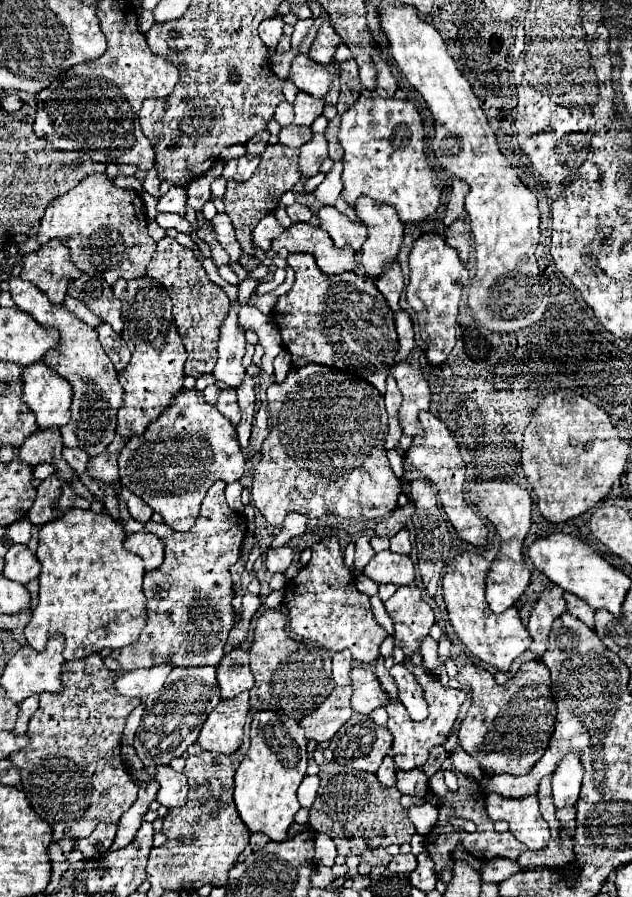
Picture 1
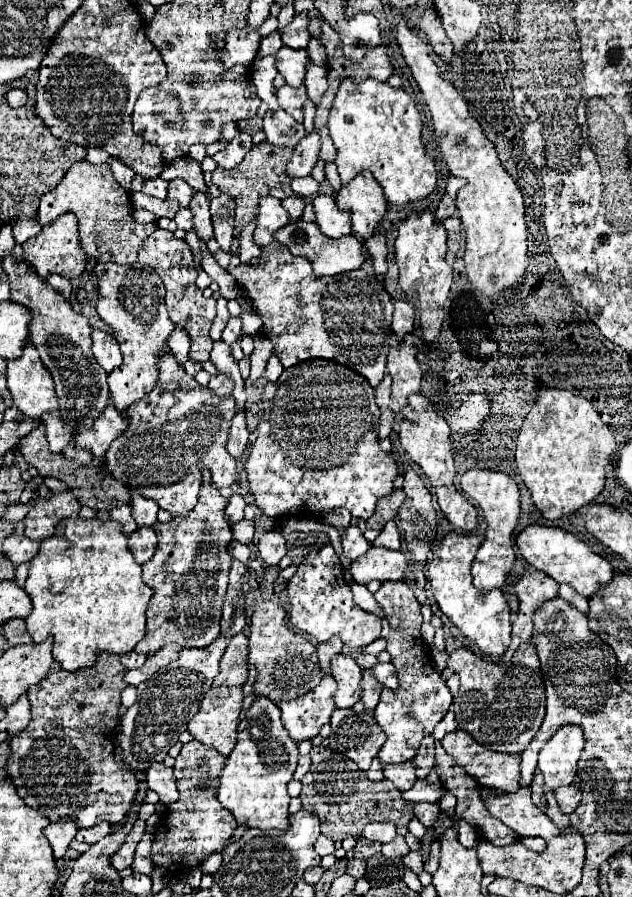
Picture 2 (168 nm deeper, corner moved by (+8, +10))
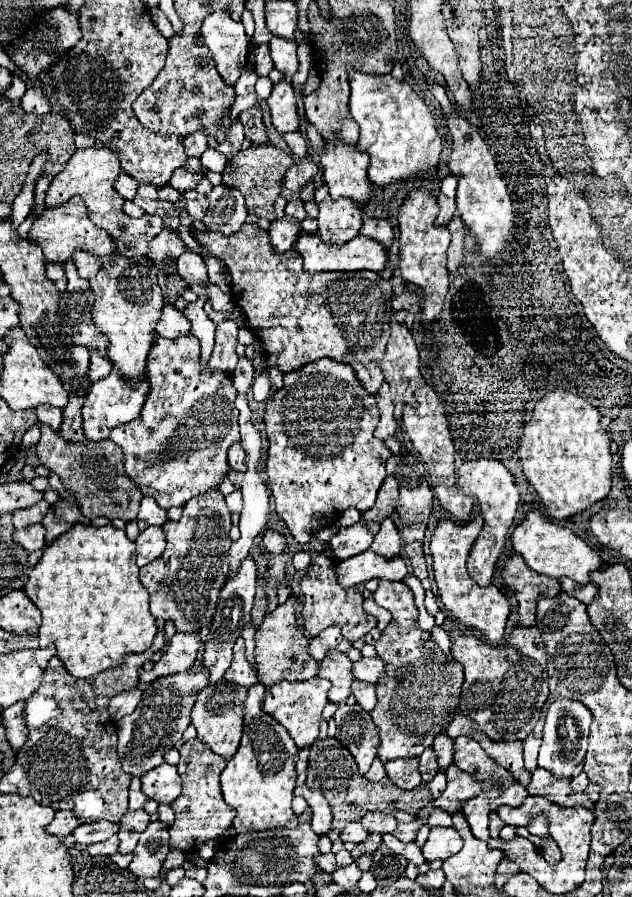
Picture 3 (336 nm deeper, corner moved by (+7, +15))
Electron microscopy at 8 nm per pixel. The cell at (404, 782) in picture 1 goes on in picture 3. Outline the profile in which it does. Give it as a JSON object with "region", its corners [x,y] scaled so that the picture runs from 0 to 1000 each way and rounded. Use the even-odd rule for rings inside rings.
{"region":[[[634,845],[634,847],[609,849],[609,858],[619,872],[628,874],[631,878],[650,881],[666,874],[666,861],[660,856],[660,845]]]}

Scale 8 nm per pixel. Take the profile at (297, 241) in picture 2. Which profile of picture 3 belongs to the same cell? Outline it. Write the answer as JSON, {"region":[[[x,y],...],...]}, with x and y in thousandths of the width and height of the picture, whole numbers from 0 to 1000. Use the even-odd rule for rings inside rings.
{"region":[[[476,259],[464,276],[479,285],[479,299],[486,299],[489,303],[505,303],[505,301],[590,301],[590,303],[603,303],[612,292],[612,279],[600,270],[578,265],[578,263],[562,263],[562,268],[552,268],[543,274],[527,274],[527,272],[514,272],[502,261]]]}

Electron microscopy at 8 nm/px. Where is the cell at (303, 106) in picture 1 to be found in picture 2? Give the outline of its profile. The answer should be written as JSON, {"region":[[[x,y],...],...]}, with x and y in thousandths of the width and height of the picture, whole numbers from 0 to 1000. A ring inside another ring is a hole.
{"region":[[[449,95],[437,101],[437,110],[440,110],[440,117],[456,126],[462,128],[472,137],[478,137],[478,117],[484,113],[484,97],[459,97],[459,95]]]}

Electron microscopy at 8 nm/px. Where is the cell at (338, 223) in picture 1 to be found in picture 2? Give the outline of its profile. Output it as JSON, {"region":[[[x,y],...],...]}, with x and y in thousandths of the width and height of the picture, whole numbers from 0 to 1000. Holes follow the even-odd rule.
{"region":[[[500,217],[497,235],[500,235],[500,249],[509,258],[509,262],[535,266],[535,264],[544,264],[544,262],[557,260],[554,237],[538,235],[532,231],[525,217]]]}

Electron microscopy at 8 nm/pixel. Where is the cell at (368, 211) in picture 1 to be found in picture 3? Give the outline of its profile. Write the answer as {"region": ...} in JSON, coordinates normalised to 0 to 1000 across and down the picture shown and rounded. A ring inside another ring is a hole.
{"region":[[[517,161],[508,172],[508,185],[524,221],[533,223],[549,219],[568,230],[578,230],[587,223],[590,210],[581,198],[581,169],[568,169],[562,163]]]}

